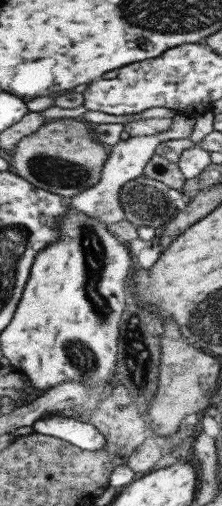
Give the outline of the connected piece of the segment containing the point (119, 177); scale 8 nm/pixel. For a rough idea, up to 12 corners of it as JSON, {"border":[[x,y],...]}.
{"border":[[195,119],[108,149],[95,186],[69,206],[109,225],[123,220],[120,187],[142,175],[158,144],[188,138]]}

